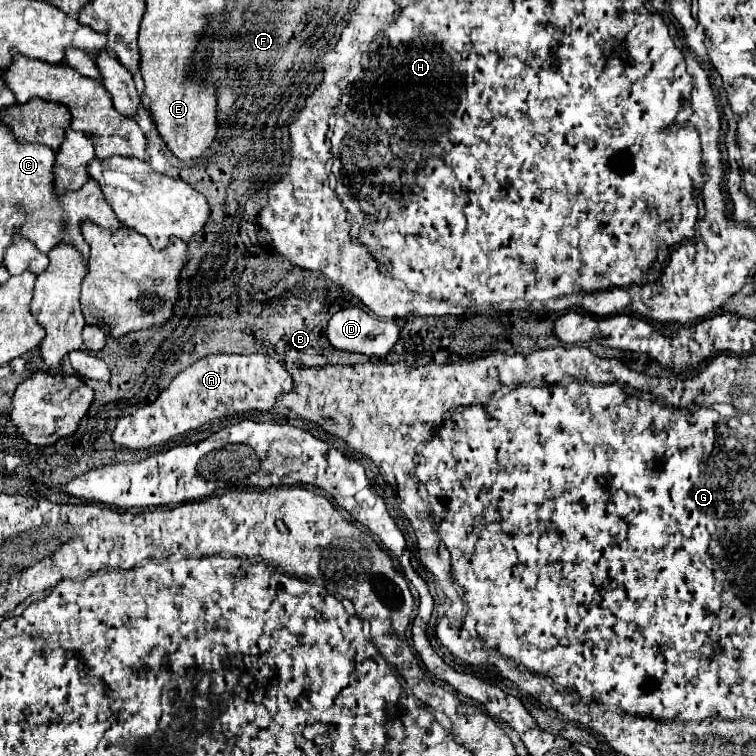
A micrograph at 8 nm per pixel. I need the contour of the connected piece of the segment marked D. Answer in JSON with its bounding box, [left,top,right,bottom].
[326,307,400,359]

